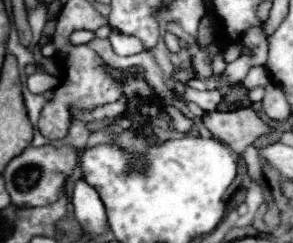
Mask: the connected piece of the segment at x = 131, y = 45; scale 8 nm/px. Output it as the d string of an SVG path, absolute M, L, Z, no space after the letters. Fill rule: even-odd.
M116 30L110 34L110 42L114 52L120 56L128 56L144 50L144 44L136 36L124 36L122 32L116 32Z

